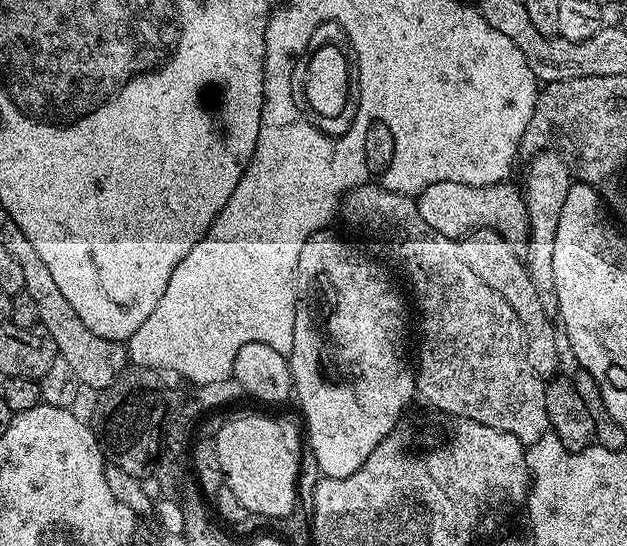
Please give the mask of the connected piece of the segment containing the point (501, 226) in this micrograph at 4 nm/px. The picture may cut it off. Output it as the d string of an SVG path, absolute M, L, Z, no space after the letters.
M434 182L418 193L415 202L426 226L454 241L478 228L492 228L513 242L523 241L529 235L525 193L519 187L516 189L512 182L487 184L481 188L460 182Z

